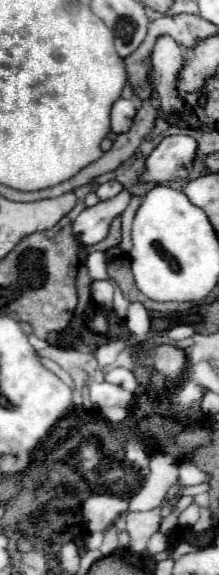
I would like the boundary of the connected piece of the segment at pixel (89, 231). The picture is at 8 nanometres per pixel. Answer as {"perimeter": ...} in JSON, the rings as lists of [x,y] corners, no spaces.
{"perimeter":[[[123,189],[117,197],[109,201],[99,201],[95,207],[87,207],[79,213],[79,217],[73,221],[73,235],[83,245],[95,245],[103,241],[109,233],[111,221],[121,215],[131,199],[131,191]]]}

